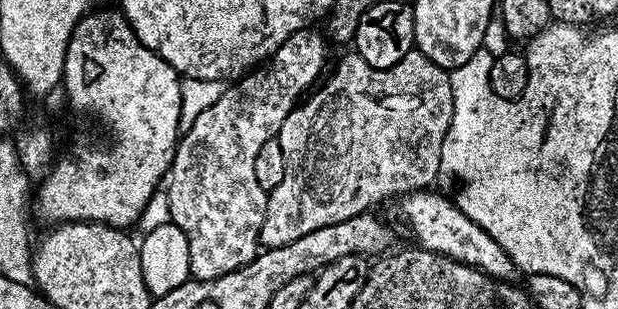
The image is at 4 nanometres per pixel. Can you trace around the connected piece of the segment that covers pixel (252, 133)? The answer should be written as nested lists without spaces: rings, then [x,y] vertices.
[[[309,30],[291,33],[291,37],[287,37],[285,44],[268,62],[226,86],[223,97],[219,97],[211,109],[203,109],[203,113],[195,117],[195,125],[191,125],[191,129],[184,131],[177,140],[177,149],[173,152],[173,163],[167,176],[167,194],[171,205],[169,218],[176,227],[183,229],[183,233],[187,233],[189,274],[194,279],[223,277],[247,265],[259,253],[269,196],[255,178],[255,156],[263,145],[267,145],[267,141],[277,138],[283,121],[287,121],[294,107],[298,106],[302,98],[301,90],[309,86],[312,88],[318,82],[317,74],[325,63],[327,39],[322,32],[321,36],[319,32]]]

